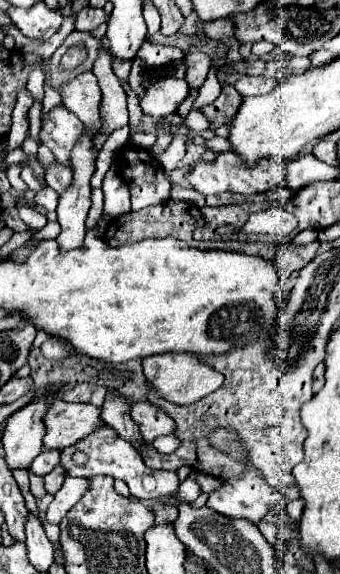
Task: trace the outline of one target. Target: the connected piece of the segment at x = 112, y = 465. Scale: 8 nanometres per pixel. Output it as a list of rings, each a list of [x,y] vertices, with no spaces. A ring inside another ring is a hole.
[[[111,427],[97,429],[95,433],[91,433],[87,439],[79,441],[77,445],[63,449],[61,465],[65,467],[67,475],[71,475],[71,477],[109,475],[113,479],[123,479],[129,485],[129,493],[137,499],[169,499],[169,497],[175,497],[177,489],[179,489],[179,477],[175,471],[157,471],[157,469],[147,467],[139,455],[139,451],[129,441],[123,441],[121,437],[117,437],[117,433]],[[75,451],[83,451],[89,461],[85,465],[73,463]]]

